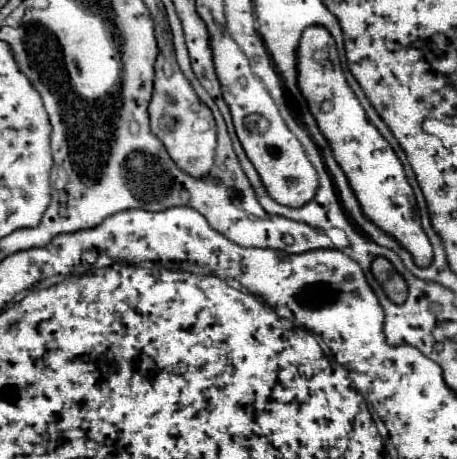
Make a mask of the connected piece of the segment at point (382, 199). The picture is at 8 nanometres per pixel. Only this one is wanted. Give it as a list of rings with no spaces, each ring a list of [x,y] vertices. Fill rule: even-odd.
[[[308,26],[302,32],[296,50],[296,68],[298,88],[302,96],[308,100],[310,112],[316,118],[320,132],[328,140],[336,162],[342,166],[364,216],[380,230],[396,238],[398,244],[412,254],[416,266],[430,266],[432,246],[420,226],[416,198],[406,180],[402,162],[394,154],[392,146],[382,138],[382,134],[378,134],[376,126],[370,126],[366,112],[362,110],[358,98],[354,96],[352,88],[344,78],[334,38],[326,28]]]

